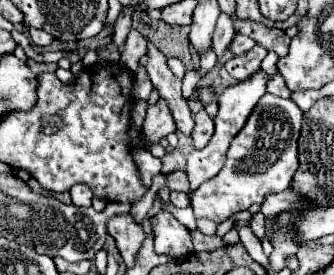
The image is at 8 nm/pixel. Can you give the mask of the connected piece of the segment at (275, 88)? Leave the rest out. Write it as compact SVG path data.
M277 74L277 76L273 76L271 80L269 80L269 84L267 84L267 92L269 94L277 94L277 96L281 96L281 98L289 98L291 96L291 92L289 92L289 88L285 86L285 80Z

